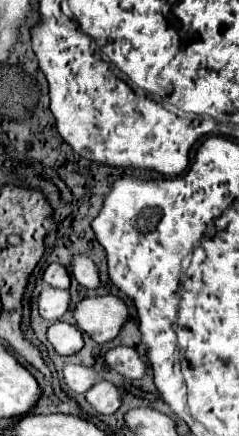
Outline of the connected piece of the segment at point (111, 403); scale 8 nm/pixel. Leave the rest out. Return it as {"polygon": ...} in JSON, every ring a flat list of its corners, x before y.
{"polygon":[[97,381,87,393,87,401,95,407,101,415,111,415,121,407,121,393,119,389,109,381]]}

